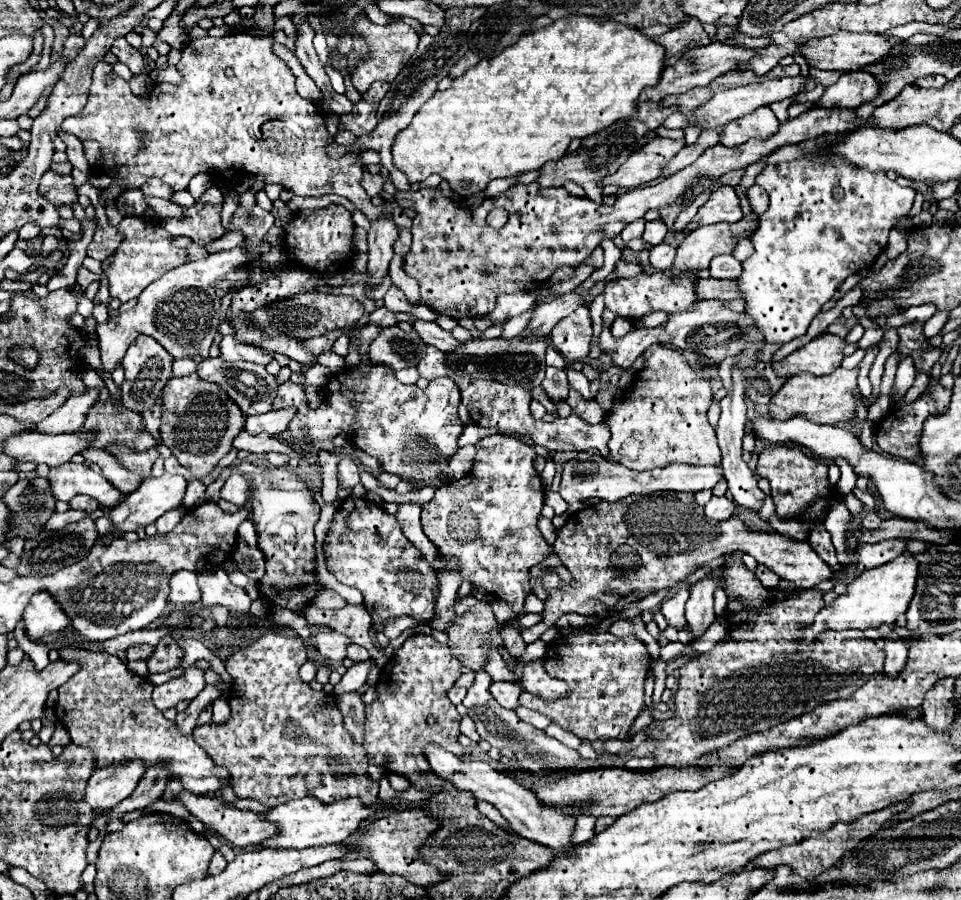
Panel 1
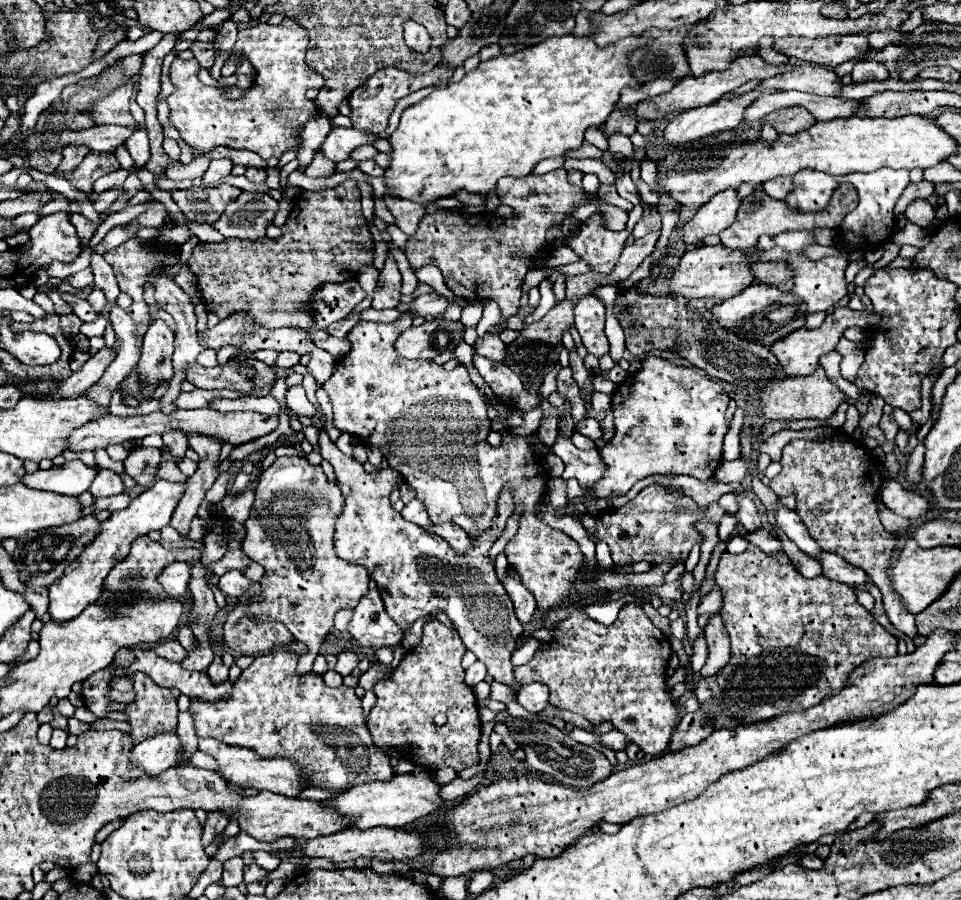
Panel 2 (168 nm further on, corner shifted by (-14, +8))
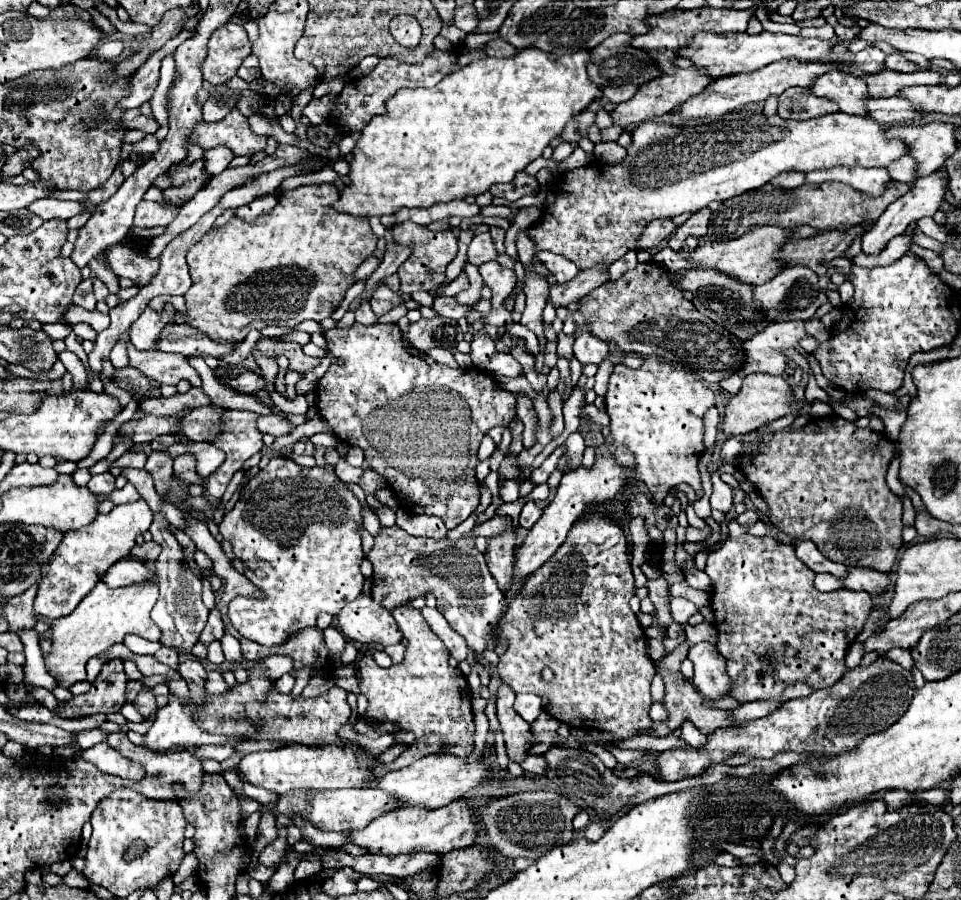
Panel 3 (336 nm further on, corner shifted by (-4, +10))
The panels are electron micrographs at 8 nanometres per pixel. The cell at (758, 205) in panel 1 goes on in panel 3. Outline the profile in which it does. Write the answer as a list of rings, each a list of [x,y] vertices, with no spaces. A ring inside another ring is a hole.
[[[785,172],[785,174],[775,176],[771,180],[771,184],[777,188],[799,188],[803,184],[803,180],[805,180],[805,174],[801,174],[801,172]]]

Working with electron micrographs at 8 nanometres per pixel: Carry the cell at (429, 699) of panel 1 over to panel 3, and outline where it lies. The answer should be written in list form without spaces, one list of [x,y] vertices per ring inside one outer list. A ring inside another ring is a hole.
[[[401,606],[393,612],[403,636],[407,638],[407,652],[401,664],[381,668],[371,656],[363,656],[359,662],[361,672],[361,694],[367,696],[369,706],[365,720],[391,722],[401,730],[413,732],[417,738],[435,732],[443,740],[441,754],[465,758],[473,752],[473,710],[471,710],[471,688],[458,667],[449,666],[449,650],[443,640],[429,628],[419,610]]]

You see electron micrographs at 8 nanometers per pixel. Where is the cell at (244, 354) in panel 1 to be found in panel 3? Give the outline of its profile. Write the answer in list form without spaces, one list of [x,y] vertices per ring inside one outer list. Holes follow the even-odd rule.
[[[289,344],[287,348],[287,358],[289,358],[289,368],[295,370],[295,372],[307,372],[307,370],[313,370],[317,364],[319,364],[319,358],[309,358],[303,354],[301,346],[297,344]]]

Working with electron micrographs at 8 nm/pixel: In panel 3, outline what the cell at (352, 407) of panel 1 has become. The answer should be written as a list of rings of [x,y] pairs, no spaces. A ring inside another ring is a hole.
[[[353,324],[351,328],[333,328],[333,330],[327,330],[325,332],[325,340],[327,340],[327,348],[329,352],[333,354],[335,360],[343,360],[343,364],[339,366],[337,362],[333,362],[329,366],[329,370],[325,372],[325,376],[317,383],[316,390],[316,408],[318,414],[321,414],[321,418],[325,418],[329,422],[329,426],[335,430],[335,434],[339,436],[339,440],[347,442],[349,446],[359,446],[363,448],[365,452],[365,462],[367,466],[371,466],[373,470],[377,470],[389,484],[391,488],[395,490],[397,496],[401,496],[403,504],[407,504],[413,512],[417,514],[431,514],[431,516],[439,516],[447,530],[455,528],[457,524],[461,524],[463,520],[467,520],[471,514],[475,514],[477,506],[479,506],[479,480],[475,476],[475,466],[477,466],[477,450],[479,450],[479,444],[481,444],[481,438],[483,434],[487,434],[493,426],[507,426],[513,416],[515,416],[515,394],[511,392],[503,392],[497,382],[493,378],[489,378],[489,374],[483,374],[479,372],[479,368],[449,368],[449,366],[443,366],[443,364],[435,364],[435,366],[429,366],[423,358],[417,358],[413,354],[409,354],[403,346],[403,334],[399,330],[397,324],[371,324],[371,326],[365,326],[365,324]]]

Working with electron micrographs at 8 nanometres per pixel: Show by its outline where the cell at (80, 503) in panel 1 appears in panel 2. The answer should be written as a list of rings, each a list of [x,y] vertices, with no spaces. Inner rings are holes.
[[[99,470],[93,484],[91,484],[91,492],[95,498],[115,496],[115,494],[121,494],[123,490],[125,490],[125,486],[121,482],[121,476],[111,470]]]

